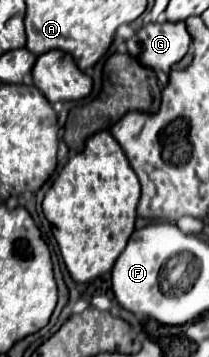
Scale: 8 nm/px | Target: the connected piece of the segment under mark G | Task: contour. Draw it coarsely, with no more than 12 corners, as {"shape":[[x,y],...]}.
{"shape":[[185,22],[145,24],[129,54],[167,84],[191,44]]}

